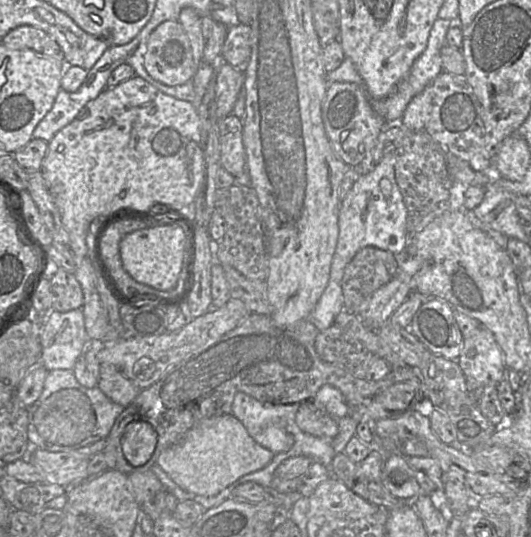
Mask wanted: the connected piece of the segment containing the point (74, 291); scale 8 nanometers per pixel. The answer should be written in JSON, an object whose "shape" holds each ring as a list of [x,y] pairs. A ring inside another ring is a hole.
{"shape":[[[59,267],[50,279],[53,294],[52,309],[67,312],[82,308],[84,297],[75,275]]]}

